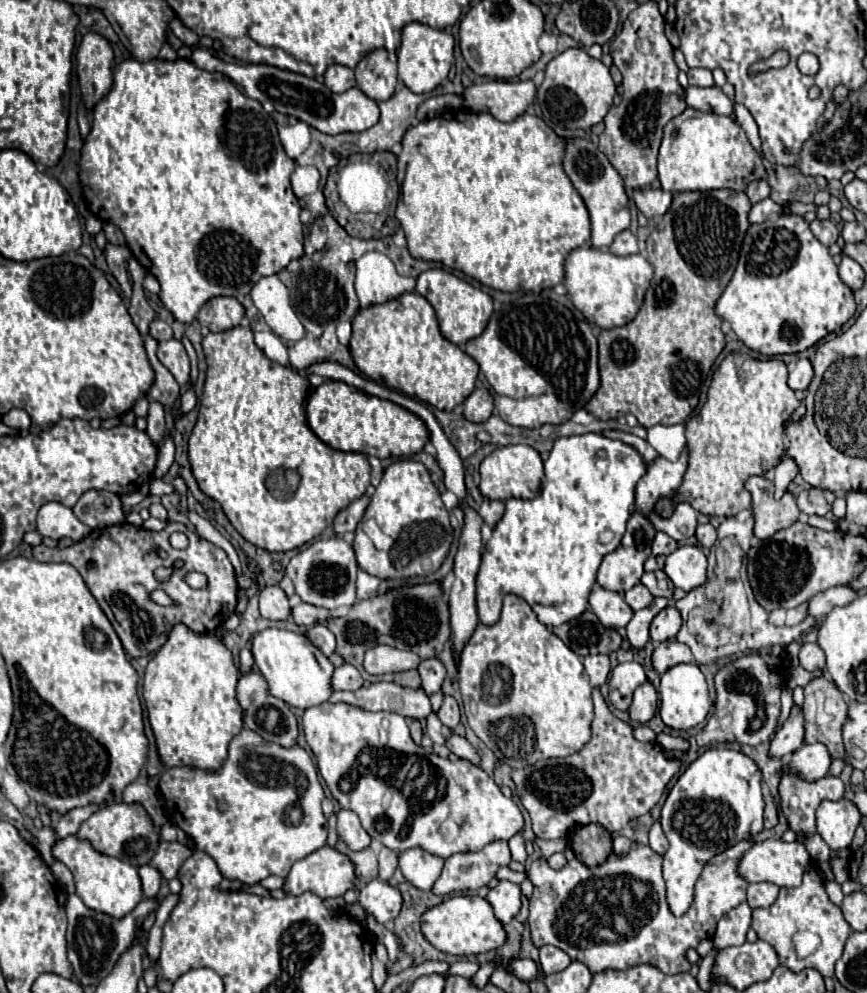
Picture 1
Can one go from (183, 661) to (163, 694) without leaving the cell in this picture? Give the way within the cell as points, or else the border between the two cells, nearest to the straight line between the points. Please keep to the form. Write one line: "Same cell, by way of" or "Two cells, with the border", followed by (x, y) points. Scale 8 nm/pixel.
Same cell, by way of (162, 673)

